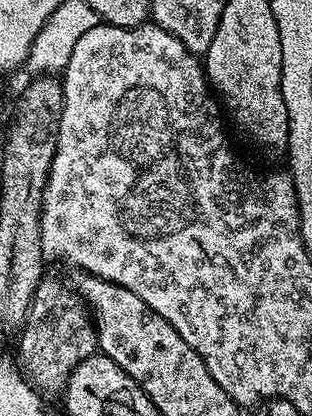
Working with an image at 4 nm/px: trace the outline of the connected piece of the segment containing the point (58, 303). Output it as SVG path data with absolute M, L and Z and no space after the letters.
M45 277L36 286L28 317L21 329L20 364L36 388L59 393L67 385L68 376L82 361L97 353L97 332L91 313L80 296L68 285Z

